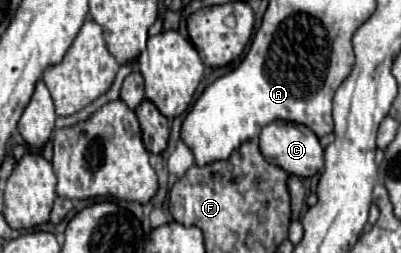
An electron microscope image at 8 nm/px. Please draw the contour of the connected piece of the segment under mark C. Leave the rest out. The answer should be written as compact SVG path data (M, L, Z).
M274 120L274 122L266 124L260 132L260 150L268 162L274 162L288 174L294 174L300 178L314 176L316 172L320 172L324 168L324 148L320 146L318 136L310 128L294 124L294 122Z

